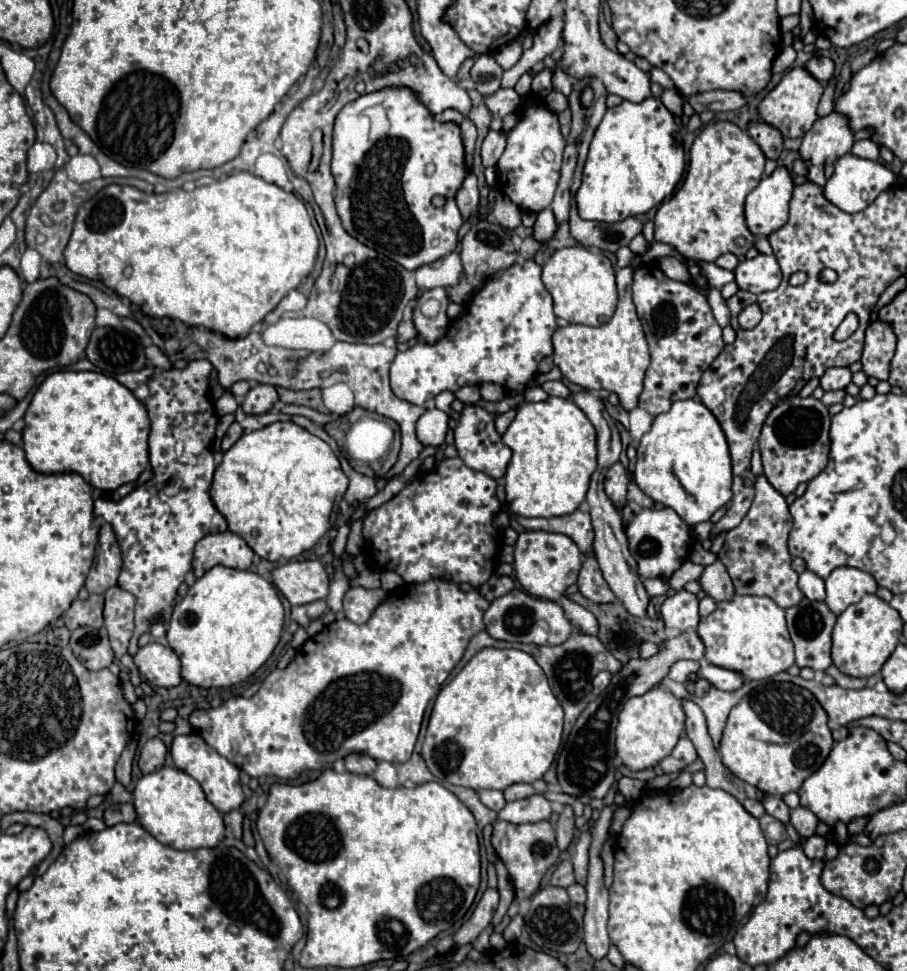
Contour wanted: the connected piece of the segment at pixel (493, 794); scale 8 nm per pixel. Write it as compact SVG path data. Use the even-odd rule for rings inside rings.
M480 790L478 796L480 796L482 804L488 806L490 810L494 810L494 812L500 812L504 808L504 804L506 804L504 794L500 790Z

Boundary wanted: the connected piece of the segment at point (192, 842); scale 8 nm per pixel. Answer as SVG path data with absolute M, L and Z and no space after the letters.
M164 766L158 772L144 774L138 780L132 794L134 794L134 808L138 814L138 824L142 828L146 828L146 832L150 832L158 842L172 846L176 850L196 850L196 848L216 848L224 840L222 814L206 800L200 784L192 776L188 776L186 772L182 772L178 768Z

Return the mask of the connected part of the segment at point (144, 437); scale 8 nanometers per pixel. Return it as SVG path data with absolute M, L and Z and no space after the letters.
M60 370L40 384L26 414L22 442L36 472L76 472L100 490L134 482L148 466L150 420L144 404L118 380L100 372Z

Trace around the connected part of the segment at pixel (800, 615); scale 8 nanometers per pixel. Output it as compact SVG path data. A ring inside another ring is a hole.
M802 598L800 604L786 608L786 624L790 638L794 642L796 664L800 668L808 666L812 670L826 670L832 664L830 644L832 644L832 628L836 624L836 616L830 612L830 608L824 602L812 602L808 598Z

